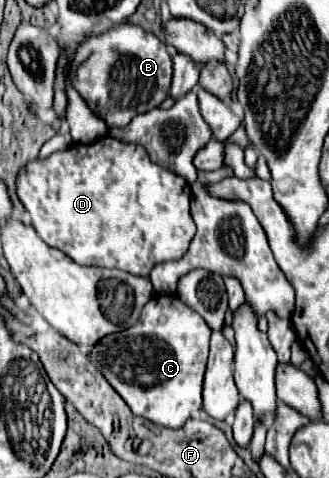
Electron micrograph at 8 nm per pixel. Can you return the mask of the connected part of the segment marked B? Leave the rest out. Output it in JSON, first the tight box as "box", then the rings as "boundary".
{"box":[68,23,172,127],"boundary":[[[122,23],[100,37],[84,39],[72,59],[68,77],[82,99],[100,115],[108,127],[124,127],[136,115],[156,109],[170,91],[172,57],[166,45],[140,25]]]}

